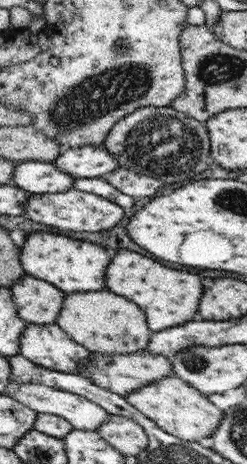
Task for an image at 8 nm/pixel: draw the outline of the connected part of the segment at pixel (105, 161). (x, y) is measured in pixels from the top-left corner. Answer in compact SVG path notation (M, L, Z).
M101 146L65 150L53 160L60 172L74 178L99 178L118 168L117 160Z

